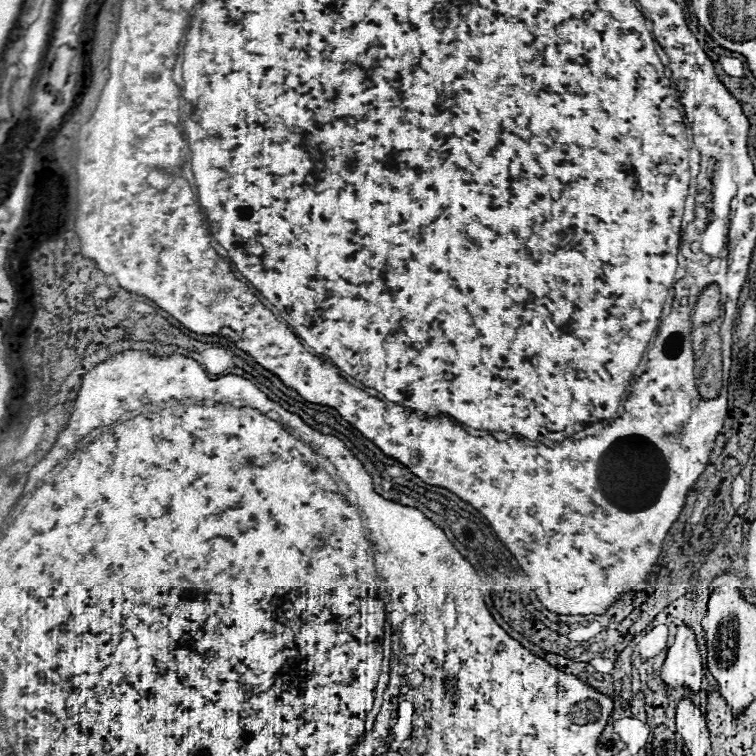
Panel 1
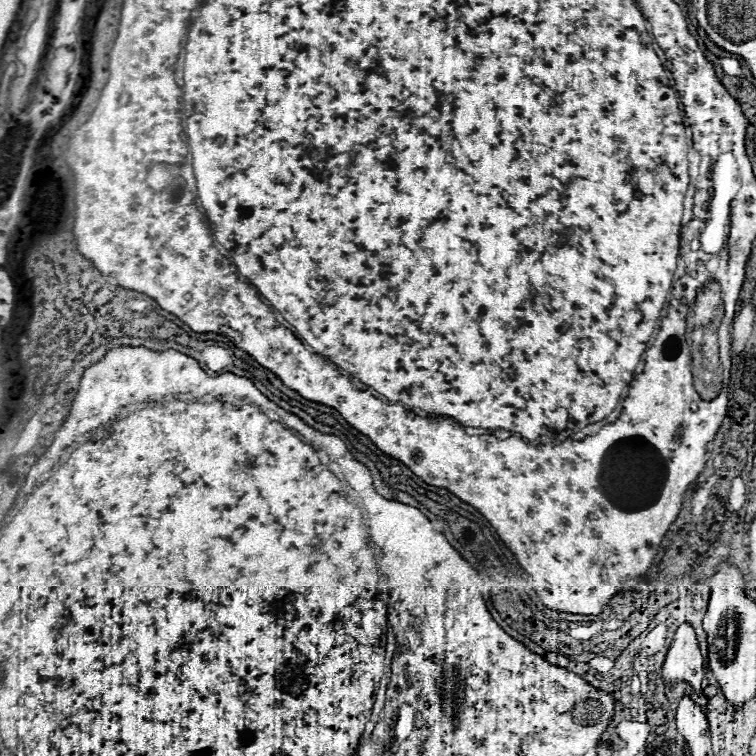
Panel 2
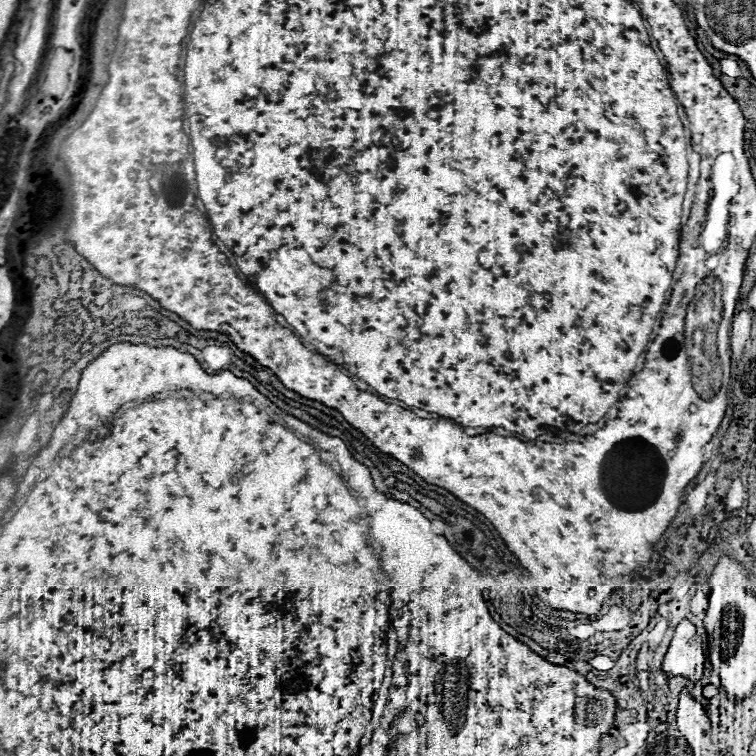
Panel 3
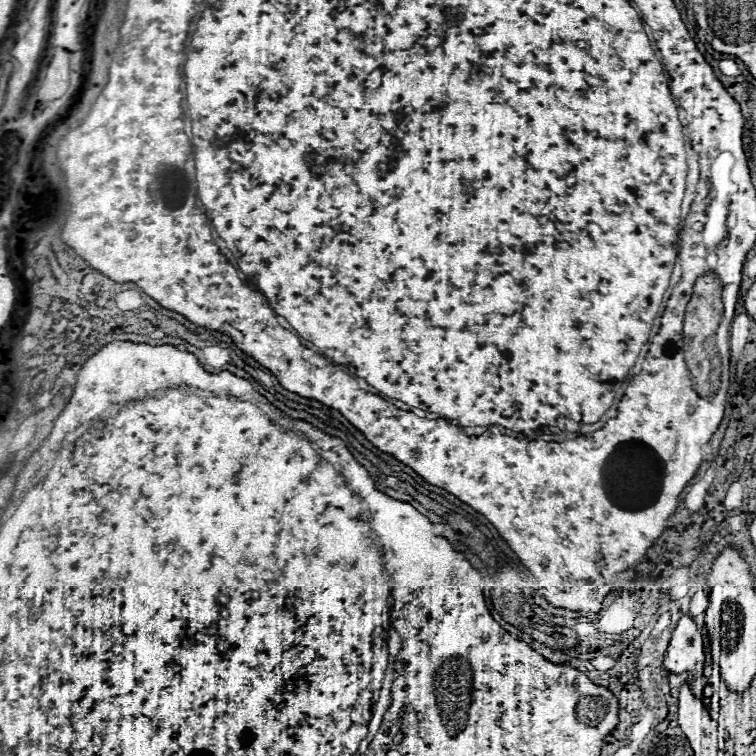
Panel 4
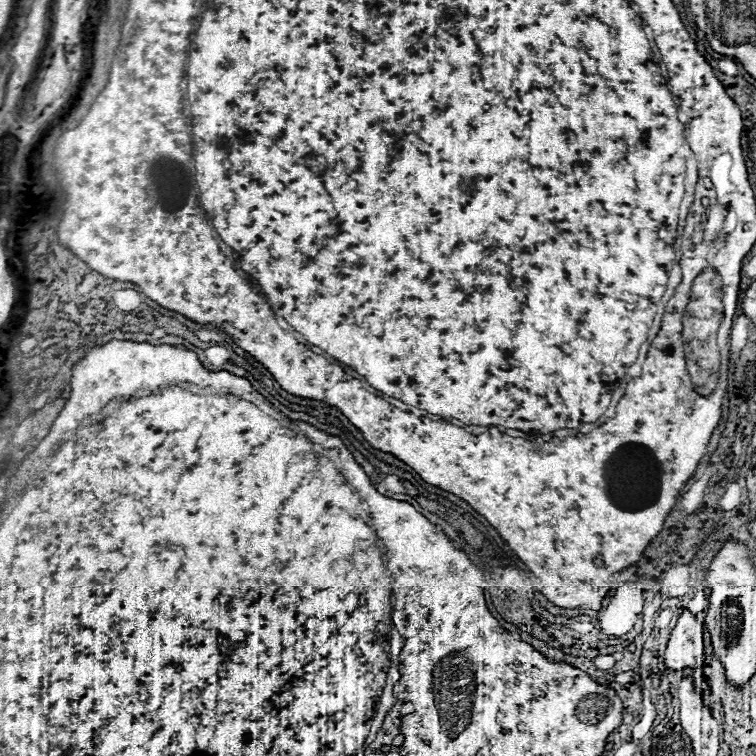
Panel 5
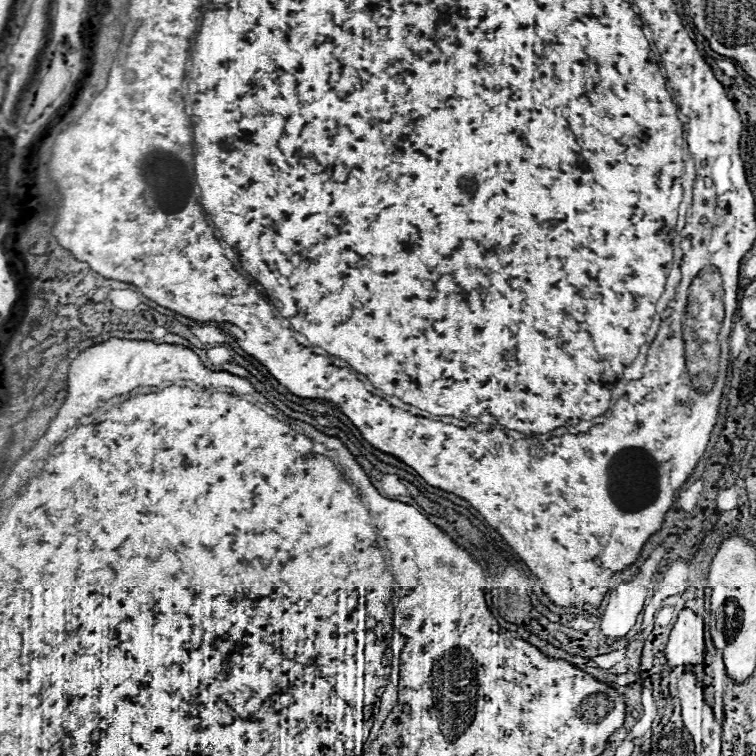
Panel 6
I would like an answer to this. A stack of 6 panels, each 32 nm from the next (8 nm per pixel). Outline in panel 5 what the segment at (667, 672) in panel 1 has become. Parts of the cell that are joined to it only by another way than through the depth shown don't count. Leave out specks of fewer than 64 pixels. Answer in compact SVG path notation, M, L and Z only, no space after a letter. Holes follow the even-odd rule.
M688 610L678 618L678 624L670 634L664 664L670 670L702 668L704 664L702 624Z

